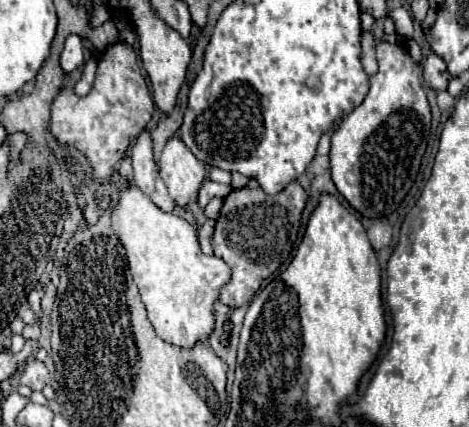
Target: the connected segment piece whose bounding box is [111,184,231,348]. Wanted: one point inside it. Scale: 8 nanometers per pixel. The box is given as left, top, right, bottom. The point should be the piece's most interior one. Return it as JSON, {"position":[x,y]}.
{"position":[178,284]}

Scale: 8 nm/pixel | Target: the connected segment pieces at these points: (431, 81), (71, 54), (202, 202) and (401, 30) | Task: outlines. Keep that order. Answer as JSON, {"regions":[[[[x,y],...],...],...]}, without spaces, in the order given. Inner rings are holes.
{"regions":[[[[433,52],[427,56],[427,60],[423,62],[423,78],[427,80],[427,82],[425,82],[425,86],[435,88],[437,92],[447,88],[449,72],[447,72],[445,62],[443,62],[443,58],[441,58],[441,56],[437,56],[437,54],[433,54]]],[[[71,34],[65,40],[65,48],[61,52],[61,68],[65,74],[77,70],[79,66],[83,66],[83,46],[81,46],[81,38],[77,34]]],[[[205,180],[199,188],[199,206],[205,208],[207,202],[213,198],[213,196],[219,196],[219,198],[225,198],[233,188],[231,186],[225,186],[225,184],[217,184],[217,182],[211,182],[211,180]]],[[[404,8],[392,10],[392,18],[399,36],[411,38],[414,32],[414,21]]]]}

